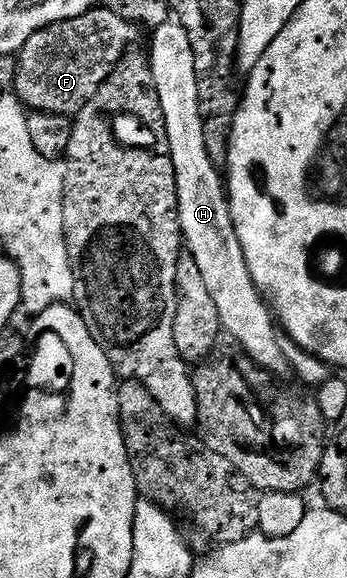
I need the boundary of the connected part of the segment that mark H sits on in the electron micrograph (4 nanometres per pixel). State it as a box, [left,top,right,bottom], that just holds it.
[148,20,289,374]

